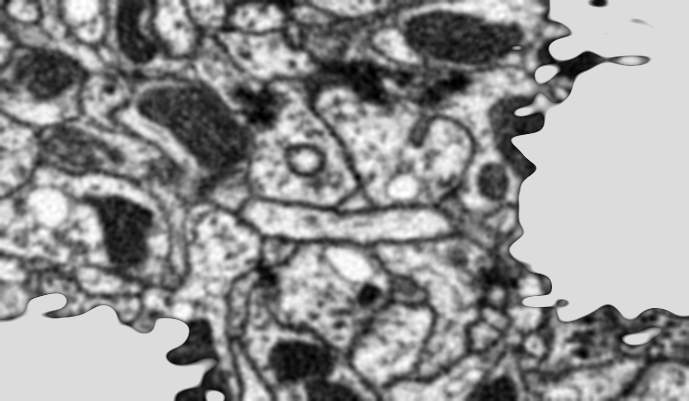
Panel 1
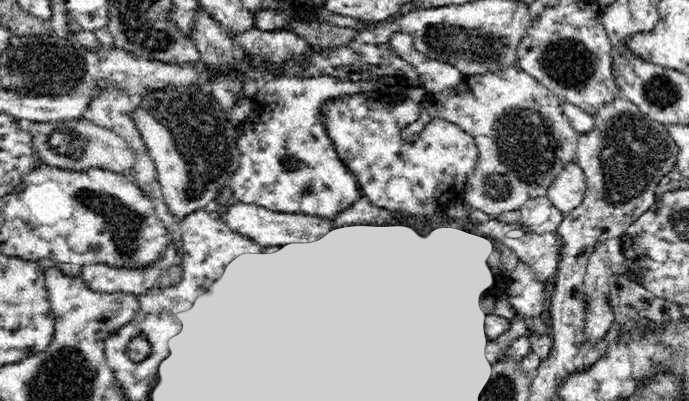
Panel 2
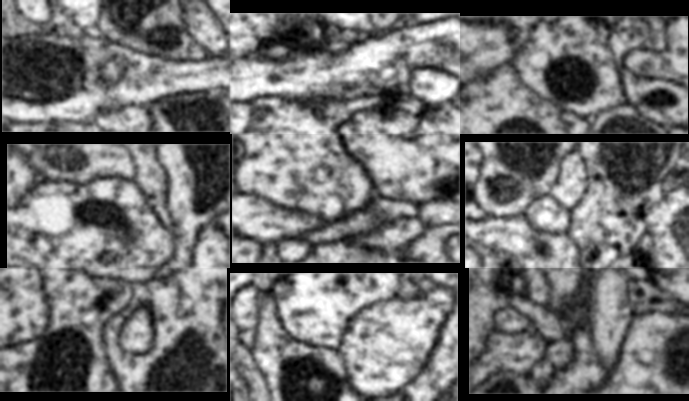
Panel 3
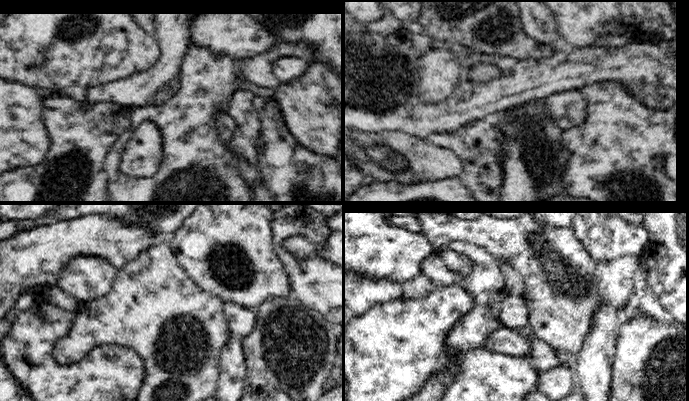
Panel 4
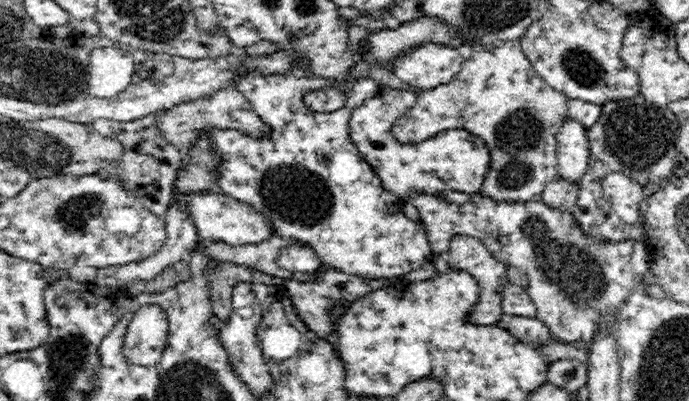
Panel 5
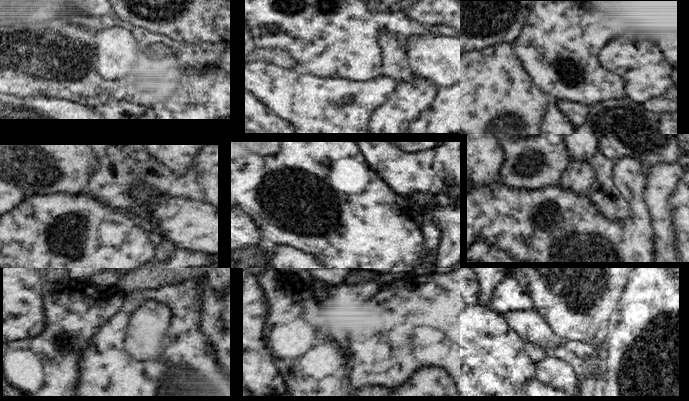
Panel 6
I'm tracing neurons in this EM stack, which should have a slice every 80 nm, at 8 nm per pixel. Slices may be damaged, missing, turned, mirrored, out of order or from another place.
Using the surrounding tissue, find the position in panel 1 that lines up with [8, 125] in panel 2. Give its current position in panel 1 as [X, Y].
[10, 130]

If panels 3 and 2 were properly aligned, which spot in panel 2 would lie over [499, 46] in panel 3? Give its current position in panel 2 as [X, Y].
[500, 31]

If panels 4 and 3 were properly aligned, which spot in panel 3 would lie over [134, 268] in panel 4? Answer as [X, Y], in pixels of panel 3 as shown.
[478, 79]

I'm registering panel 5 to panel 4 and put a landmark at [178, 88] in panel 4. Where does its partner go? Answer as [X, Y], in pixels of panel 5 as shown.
[183, 274]

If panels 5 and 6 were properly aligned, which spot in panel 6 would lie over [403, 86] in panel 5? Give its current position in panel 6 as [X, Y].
[423, 84]

